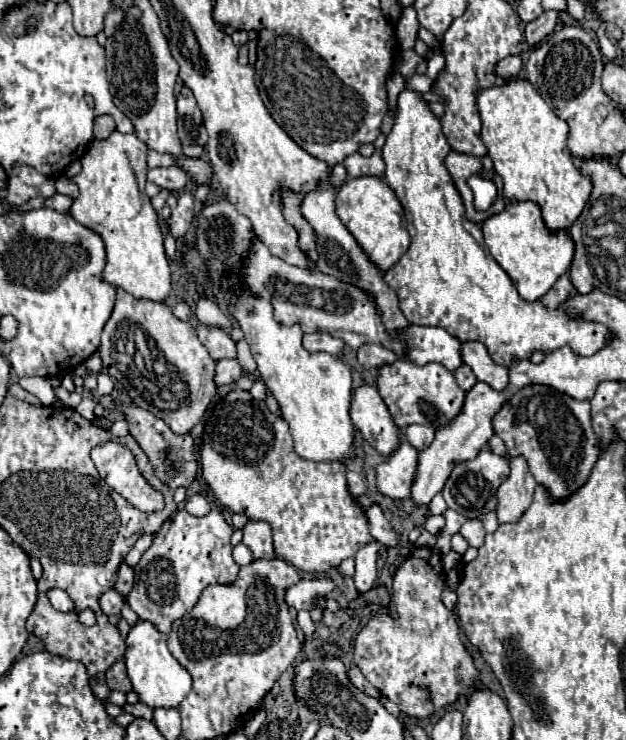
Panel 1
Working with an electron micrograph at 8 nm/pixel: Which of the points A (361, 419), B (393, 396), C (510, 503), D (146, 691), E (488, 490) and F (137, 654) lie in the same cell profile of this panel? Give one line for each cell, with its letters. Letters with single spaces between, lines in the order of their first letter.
A
B
C
D F
E

